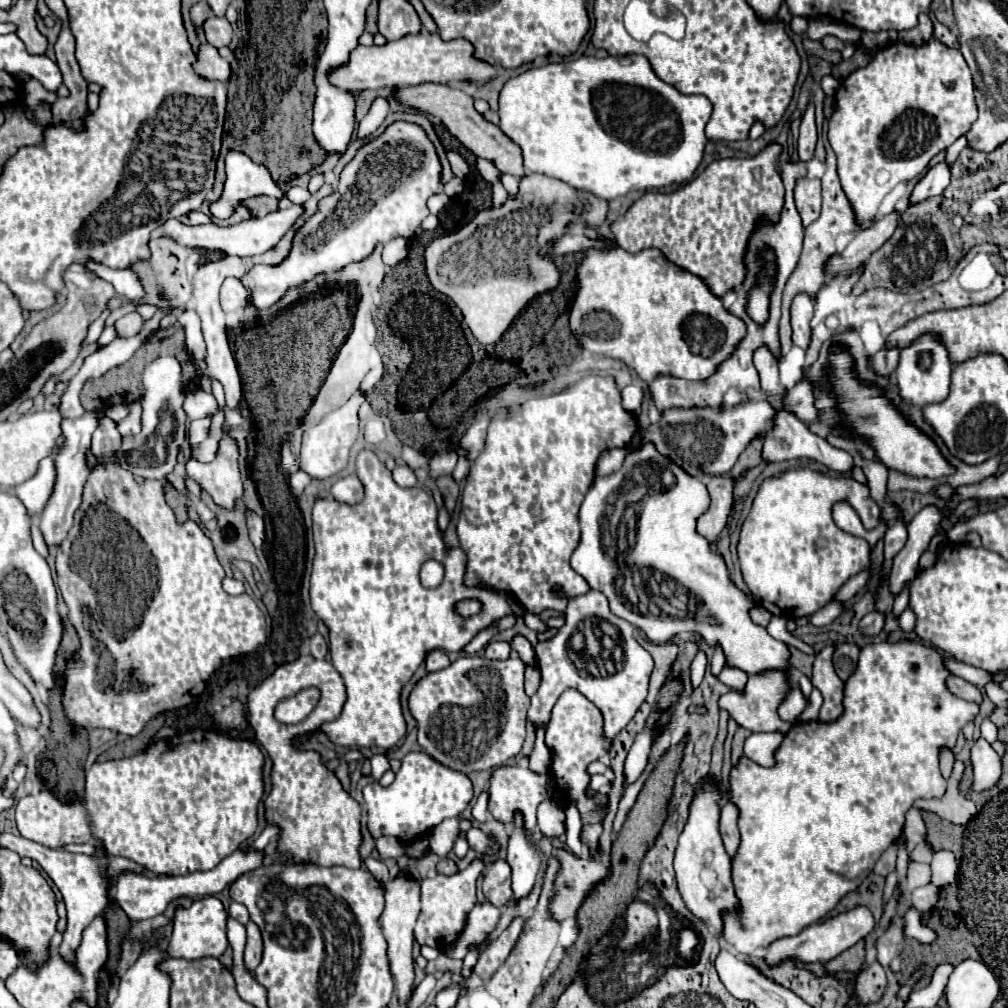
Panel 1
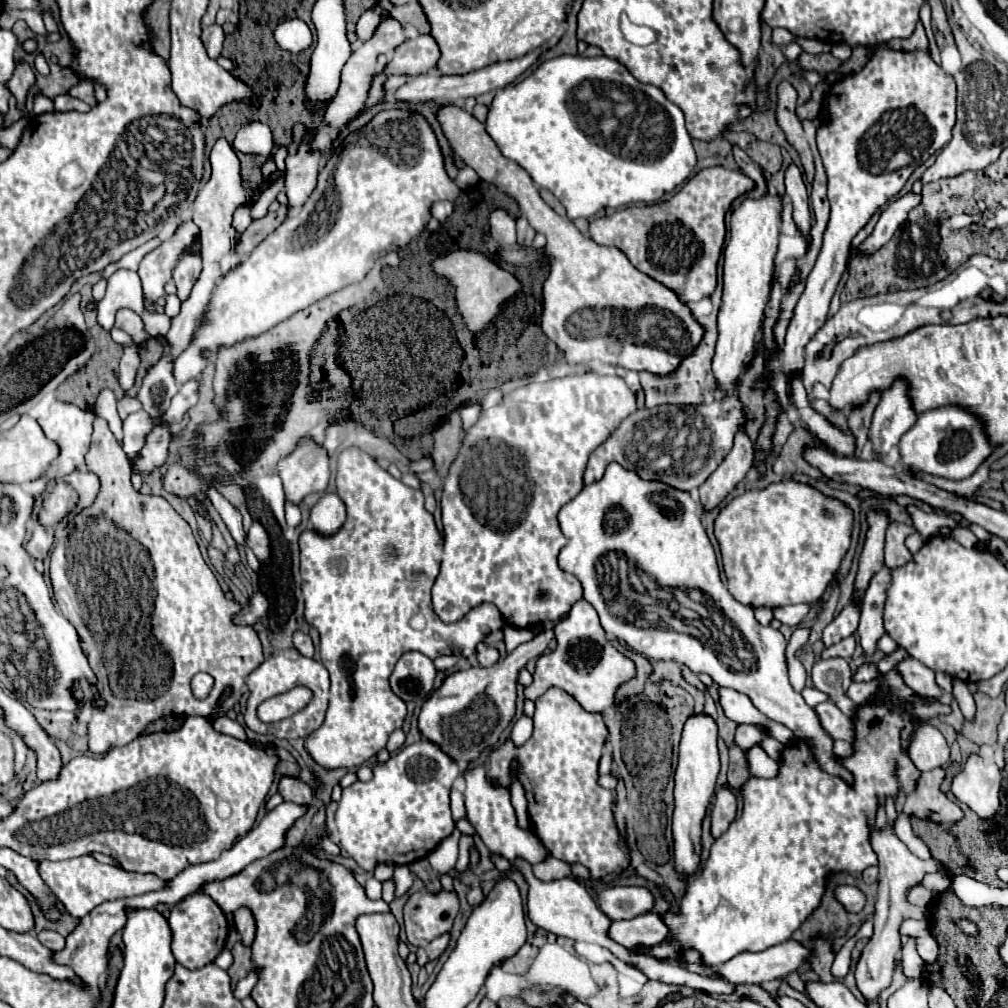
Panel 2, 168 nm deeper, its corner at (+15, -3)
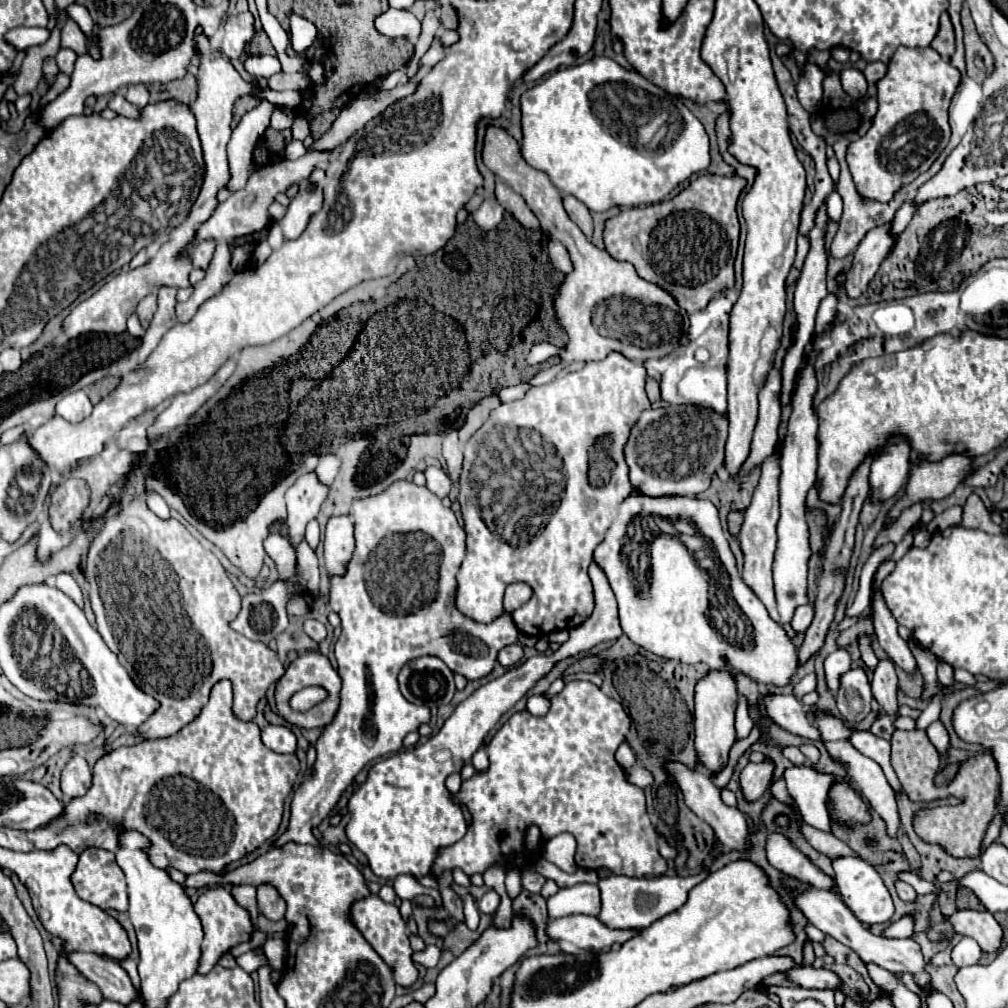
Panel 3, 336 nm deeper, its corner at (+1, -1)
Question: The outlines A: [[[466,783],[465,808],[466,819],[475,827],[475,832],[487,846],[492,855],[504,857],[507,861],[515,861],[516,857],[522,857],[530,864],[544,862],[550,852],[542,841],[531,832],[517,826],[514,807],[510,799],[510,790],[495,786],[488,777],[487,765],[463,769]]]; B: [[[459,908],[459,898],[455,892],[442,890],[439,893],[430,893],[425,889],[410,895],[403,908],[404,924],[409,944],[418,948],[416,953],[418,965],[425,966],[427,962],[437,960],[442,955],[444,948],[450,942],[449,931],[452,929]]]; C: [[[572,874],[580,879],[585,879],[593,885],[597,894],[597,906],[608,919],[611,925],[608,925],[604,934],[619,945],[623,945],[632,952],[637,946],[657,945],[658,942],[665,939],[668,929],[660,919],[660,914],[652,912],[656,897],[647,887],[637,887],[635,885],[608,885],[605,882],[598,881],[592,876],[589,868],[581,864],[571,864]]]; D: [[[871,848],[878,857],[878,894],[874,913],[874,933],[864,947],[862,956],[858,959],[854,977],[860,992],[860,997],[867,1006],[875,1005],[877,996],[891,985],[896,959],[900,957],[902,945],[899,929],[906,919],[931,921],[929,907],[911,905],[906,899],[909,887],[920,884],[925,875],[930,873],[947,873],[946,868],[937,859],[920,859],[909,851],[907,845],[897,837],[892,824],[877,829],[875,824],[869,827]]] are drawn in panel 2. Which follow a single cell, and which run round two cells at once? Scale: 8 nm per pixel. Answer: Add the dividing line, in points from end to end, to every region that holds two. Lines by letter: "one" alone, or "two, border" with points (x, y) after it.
A: one
B: two, border (448, 932), (439, 935), (418, 948)
C: two, border (651, 912), (649, 911), (645, 915), (637, 916), (634, 919), (614, 920), (612, 922)
D: one

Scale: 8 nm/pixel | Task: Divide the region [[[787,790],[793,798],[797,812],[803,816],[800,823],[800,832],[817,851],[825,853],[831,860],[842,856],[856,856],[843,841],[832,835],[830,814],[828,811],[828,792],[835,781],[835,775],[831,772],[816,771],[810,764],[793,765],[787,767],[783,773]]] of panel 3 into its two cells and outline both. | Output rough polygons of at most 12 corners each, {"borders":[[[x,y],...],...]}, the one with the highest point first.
{"borders":[[[810,764],[783,773],[801,822],[832,834],[831,772]],[[805,822],[799,827],[806,841],[831,860],[856,856],[850,847],[832,834]]]}

